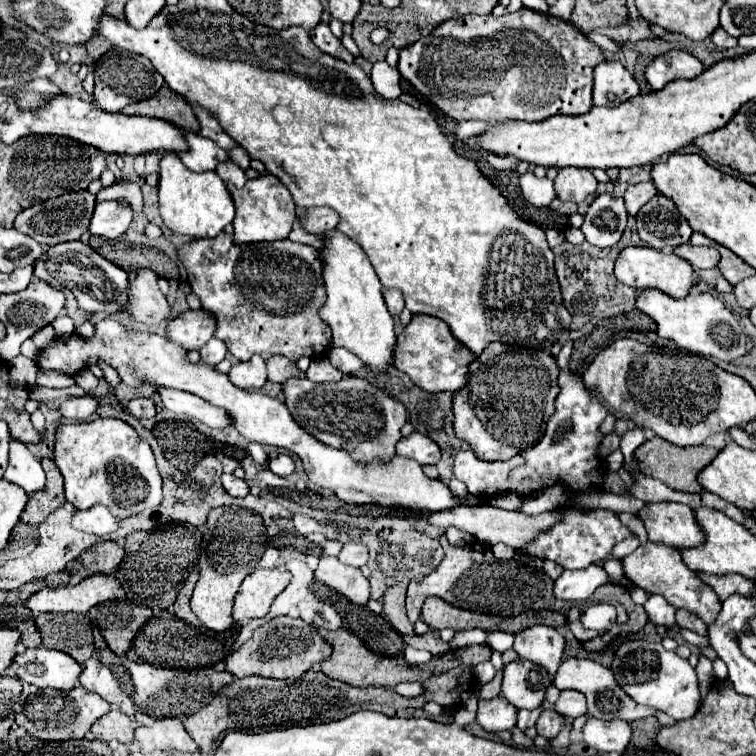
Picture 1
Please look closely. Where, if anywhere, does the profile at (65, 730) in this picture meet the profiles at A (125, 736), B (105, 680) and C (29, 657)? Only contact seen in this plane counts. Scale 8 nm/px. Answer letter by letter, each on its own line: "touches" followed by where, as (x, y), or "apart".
A: touches (100, 716)
B: touches (97, 694)
C: touches (60, 689)

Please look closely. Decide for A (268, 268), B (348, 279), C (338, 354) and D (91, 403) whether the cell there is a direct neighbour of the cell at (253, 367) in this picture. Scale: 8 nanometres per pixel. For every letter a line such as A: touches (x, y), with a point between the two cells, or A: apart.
A: touches (252, 356)
B: apart
C: apart
D: apart

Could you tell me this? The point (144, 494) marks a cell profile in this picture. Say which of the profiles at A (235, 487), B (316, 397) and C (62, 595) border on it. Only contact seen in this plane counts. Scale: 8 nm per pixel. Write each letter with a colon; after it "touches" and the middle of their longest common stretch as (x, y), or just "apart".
A: apart
B: apart
C: apart

